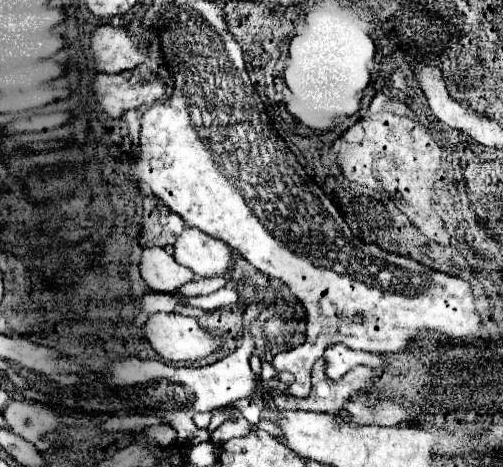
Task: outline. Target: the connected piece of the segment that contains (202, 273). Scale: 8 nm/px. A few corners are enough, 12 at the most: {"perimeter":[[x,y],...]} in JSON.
{"perimeter":[[186,227],[174,259],[198,277],[226,275],[234,259],[226,243]]}

